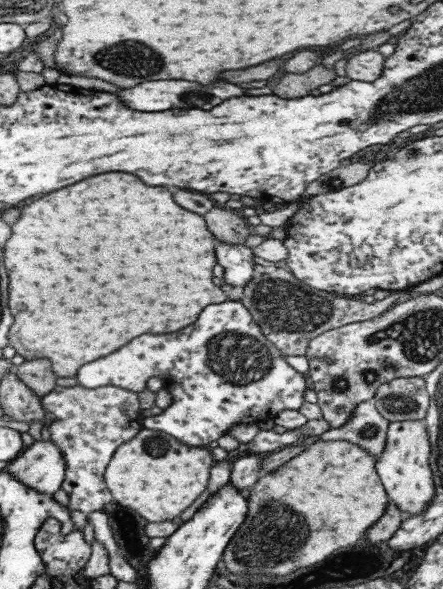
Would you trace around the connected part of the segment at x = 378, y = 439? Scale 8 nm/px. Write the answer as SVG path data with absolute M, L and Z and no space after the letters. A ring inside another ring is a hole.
M364 401L354 407L342 426L327 428L316 437L316 441L346 440L376 457L383 449L388 424L371 401Z

